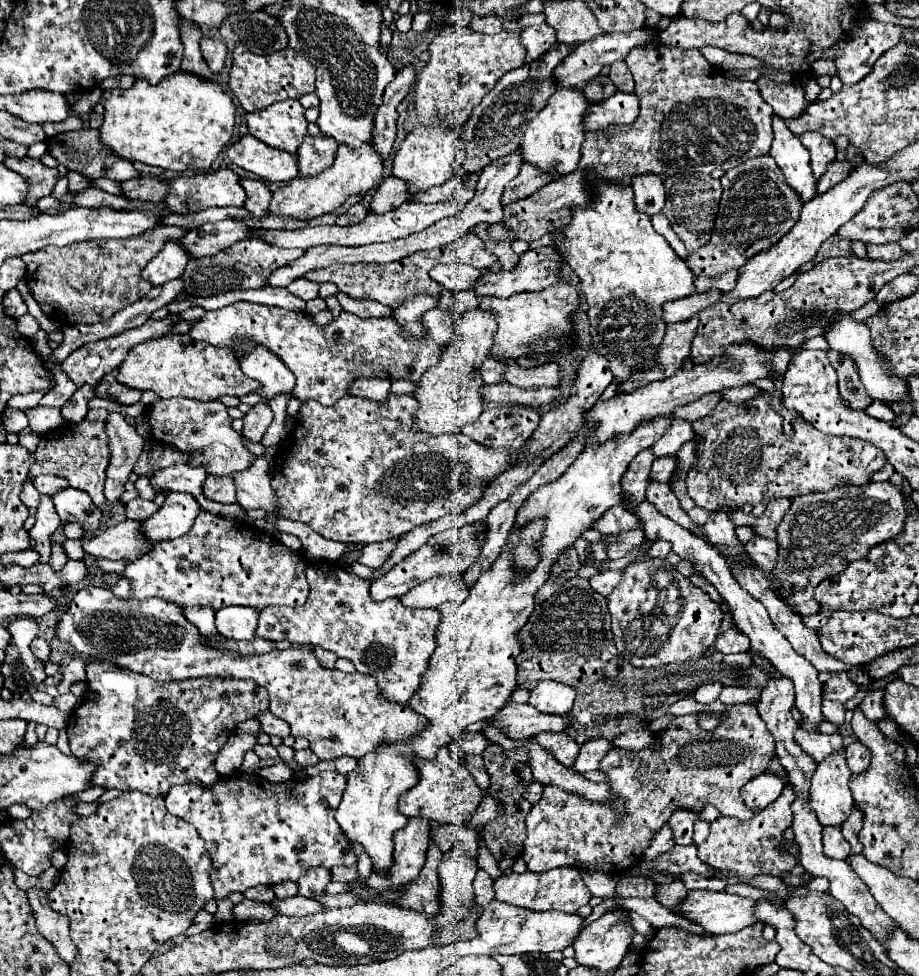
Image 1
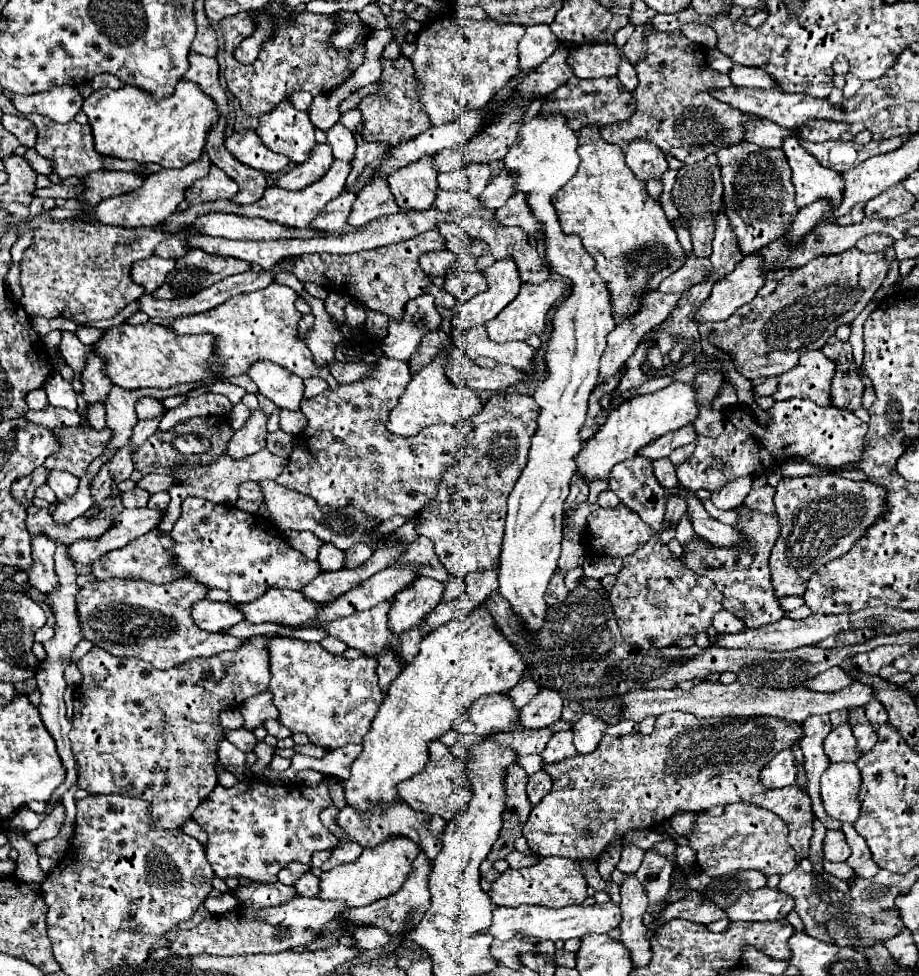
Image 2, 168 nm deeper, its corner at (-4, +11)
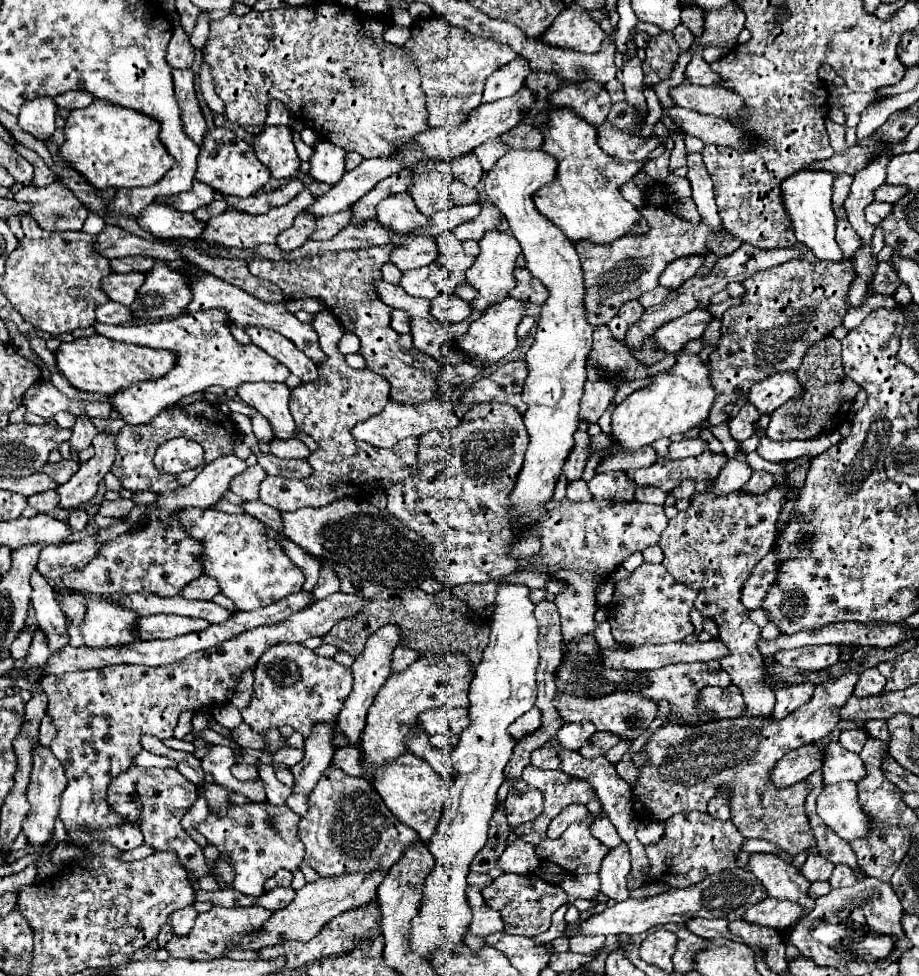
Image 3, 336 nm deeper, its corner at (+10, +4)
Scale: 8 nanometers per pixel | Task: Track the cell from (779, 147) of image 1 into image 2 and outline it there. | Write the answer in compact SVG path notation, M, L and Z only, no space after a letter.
M792 131L790 137L784 137L782 151L792 169L792 185L796 189L796 205L804 207L822 197L832 199L832 205L838 205L842 199L842 175L834 169L822 167L816 157L812 157L798 139L798 131Z

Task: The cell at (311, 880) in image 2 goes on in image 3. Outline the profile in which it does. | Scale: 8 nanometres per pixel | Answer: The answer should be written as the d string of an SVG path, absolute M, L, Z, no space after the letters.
M274 888L274 890L270 890L270 892L264 892L264 894L258 898L258 906L276 912L276 910L286 908L286 906L292 902L294 894L296 894L296 892L294 892L292 888Z

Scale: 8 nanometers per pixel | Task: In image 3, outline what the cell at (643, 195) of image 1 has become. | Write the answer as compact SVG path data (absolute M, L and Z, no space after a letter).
M608 120L596 128L598 130L598 144L608 152L610 156L618 160L642 160L648 158L652 150L656 150L662 142L660 138L640 138L638 134L632 132L622 132L620 128L614 128Z

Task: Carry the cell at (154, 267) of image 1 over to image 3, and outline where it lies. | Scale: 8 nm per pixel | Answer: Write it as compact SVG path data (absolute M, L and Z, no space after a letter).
M128 272L128 274L110 274L106 280L102 280L102 292L118 304L130 306L136 298L138 288L142 286L144 274L140 272Z

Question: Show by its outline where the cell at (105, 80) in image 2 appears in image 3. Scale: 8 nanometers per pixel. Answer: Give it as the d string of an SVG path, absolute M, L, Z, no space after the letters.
M66 92L62 96L56 96L54 102L58 108L76 110L76 108L86 108L92 102L92 96L86 92Z

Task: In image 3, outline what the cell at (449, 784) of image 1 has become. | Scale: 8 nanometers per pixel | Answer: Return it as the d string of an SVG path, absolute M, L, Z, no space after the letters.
M406 752L404 756L388 762L384 768L378 768L374 772L372 784L374 784L376 792L382 796L384 804L390 808L390 812L402 824L414 828L422 842L428 842L438 826L438 820L442 818L446 804L448 804L448 786L430 768L430 764L410 756L410 752Z

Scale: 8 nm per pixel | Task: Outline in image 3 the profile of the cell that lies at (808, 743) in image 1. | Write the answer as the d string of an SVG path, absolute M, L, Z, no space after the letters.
M830 742L824 746L826 760L824 760L824 784L836 784L844 780L858 782L866 778L866 766L862 758L854 752L846 752L840 742Z

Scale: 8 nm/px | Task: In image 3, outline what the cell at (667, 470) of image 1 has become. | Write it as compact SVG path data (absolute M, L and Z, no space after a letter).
M636 488L636 500L638 502L646 502L646 504L664 504L666 502L666 492L662 492L660 488Z

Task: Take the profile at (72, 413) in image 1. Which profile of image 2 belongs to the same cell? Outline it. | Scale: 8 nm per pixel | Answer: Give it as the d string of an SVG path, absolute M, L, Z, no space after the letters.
M88 403L86 411L84 411L86 421L94 427L94 429L102 429L106 425L106 417L104 417L104 405L102 403Z

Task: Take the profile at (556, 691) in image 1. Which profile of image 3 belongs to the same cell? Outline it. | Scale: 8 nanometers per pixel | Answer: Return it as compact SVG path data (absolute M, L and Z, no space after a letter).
M532 708L530 712L526 712L524 716L520 716L512 726L510 726L510 736L514 740L520 740L532 732L536 732L540 728L540 710Z

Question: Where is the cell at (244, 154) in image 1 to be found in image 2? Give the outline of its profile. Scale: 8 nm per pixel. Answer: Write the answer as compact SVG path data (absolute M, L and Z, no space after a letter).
M252 129L232 133L224 141L224 145L240 163L250 165L250 167L264 171L264 173L284 171L290 163L288 157L284 157L280 153L272 153L270 149L266 149L266 145L260 141L256 131L252 131Z

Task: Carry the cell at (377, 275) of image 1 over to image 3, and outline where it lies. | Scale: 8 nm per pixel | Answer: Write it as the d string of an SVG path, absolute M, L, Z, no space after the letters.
M374 246L346 252L328 252L326 256L308 256L306 260L262 260L262 256L254 256L248 260L248 270L274 282L282 288L286 298L318 298L326 304L326 308L338 316L338 322L346 332L352 332L360 338L360 354L366 358L368 368L376 374L382 374L390 382L390 400L398 404L420 404L434 398L434 390L438 388L436 378L442 372L444 364L418 352L412 344L410 334L398 334L390 328L390 308L386 308L378 296L374 296L372 282L380 280L380 268L390 260L392 246Z

